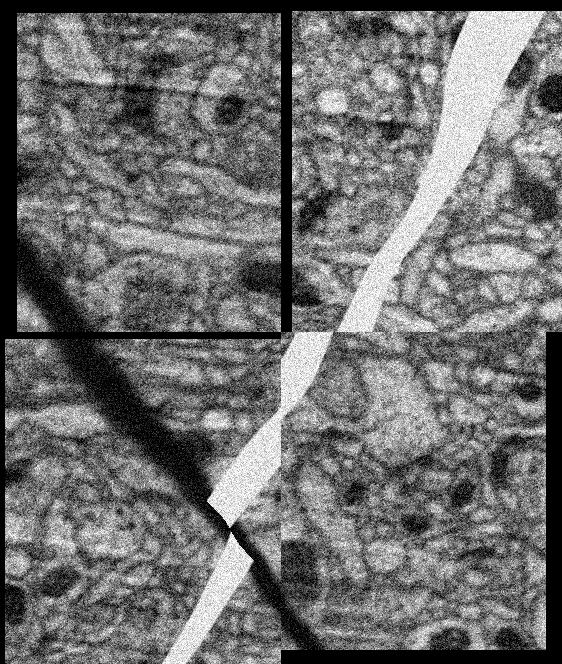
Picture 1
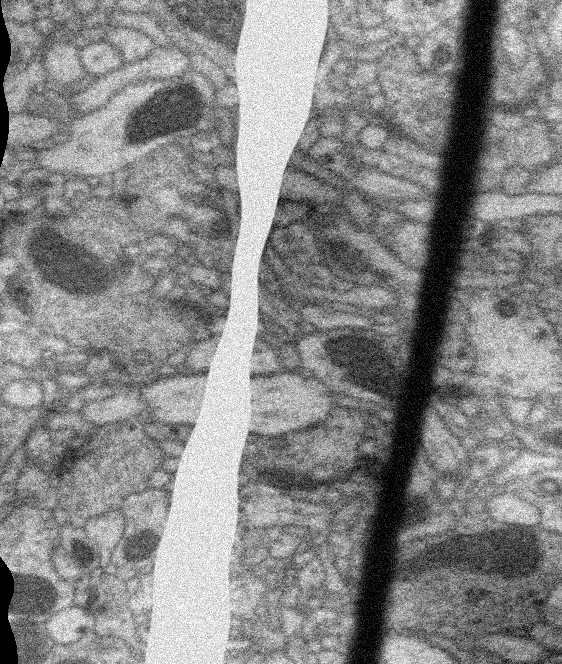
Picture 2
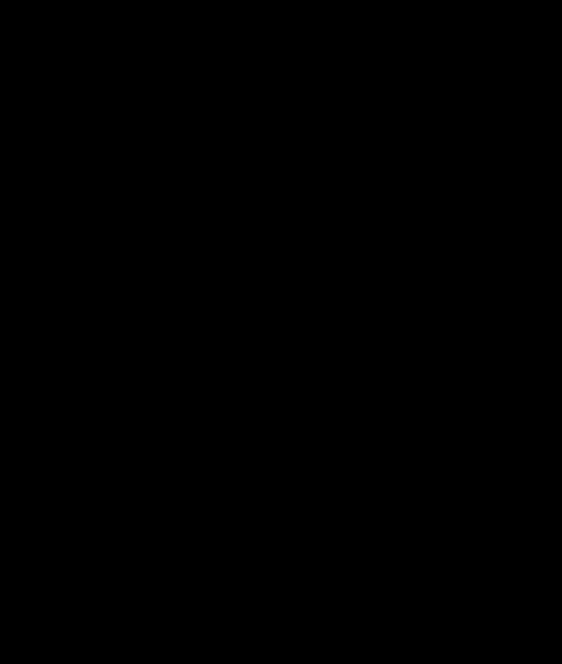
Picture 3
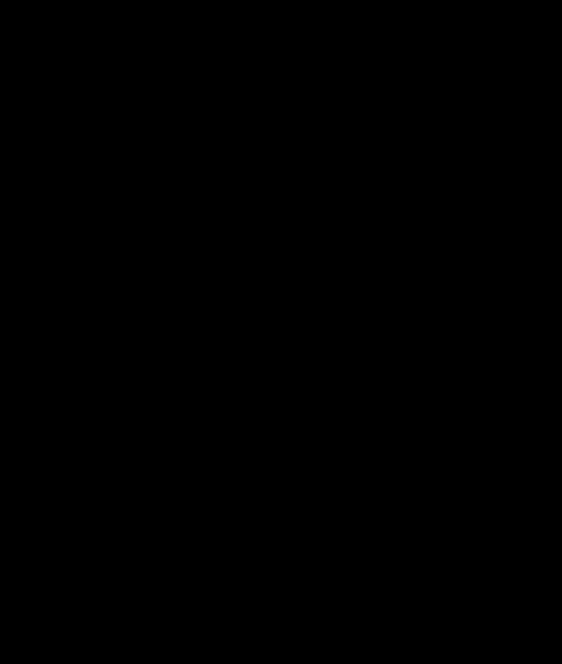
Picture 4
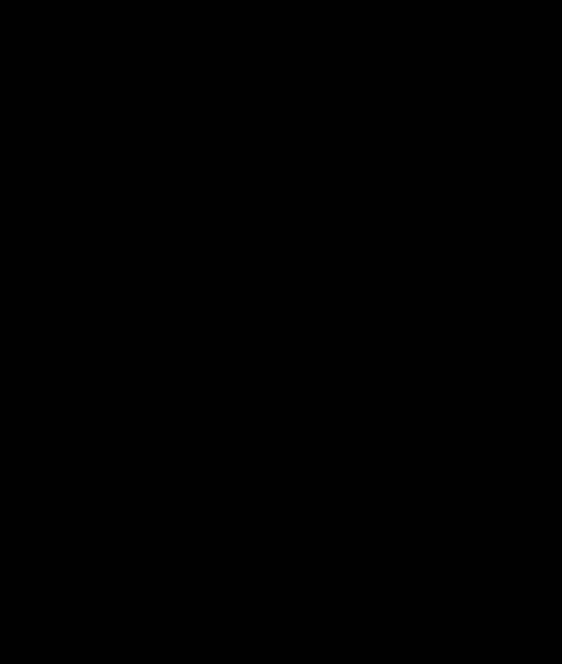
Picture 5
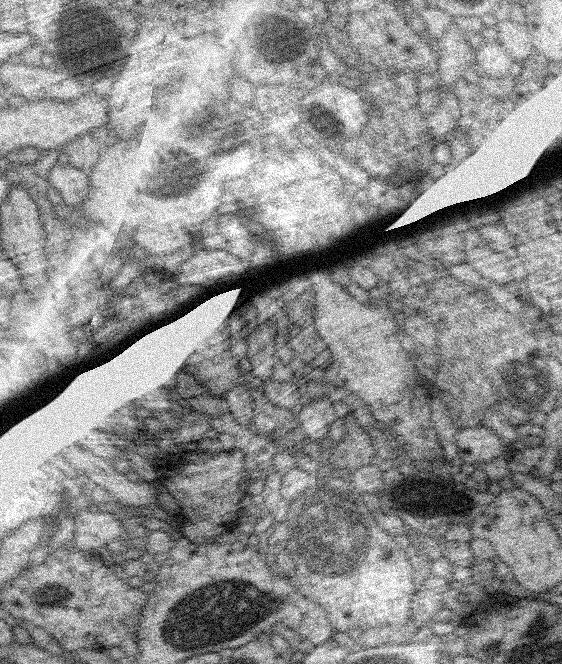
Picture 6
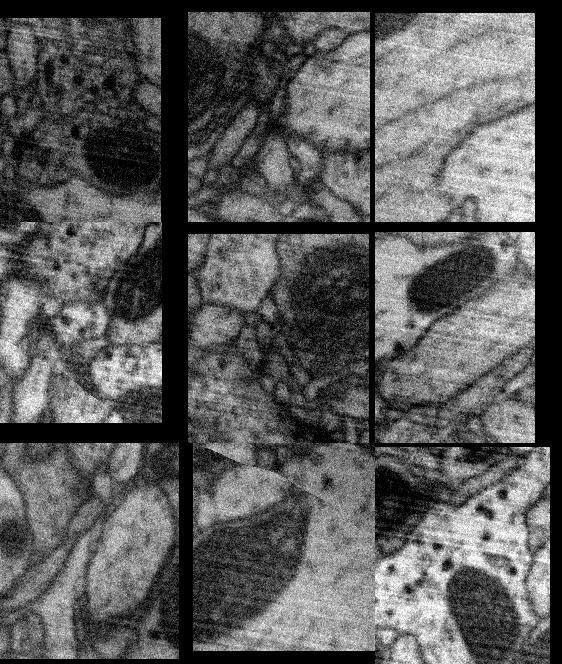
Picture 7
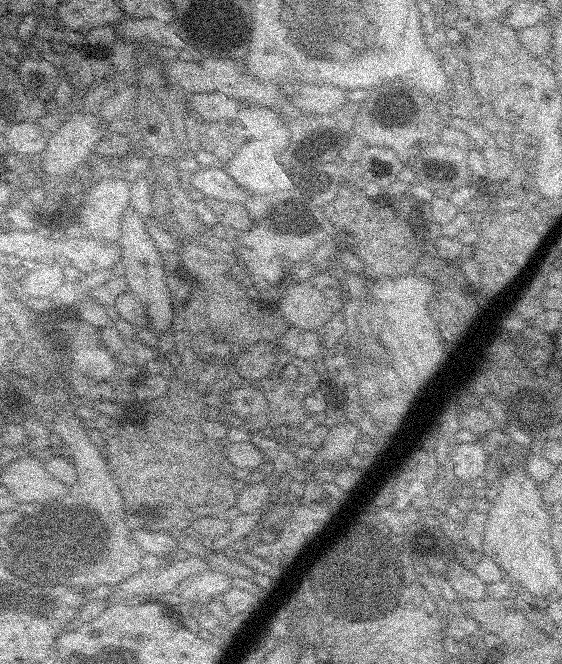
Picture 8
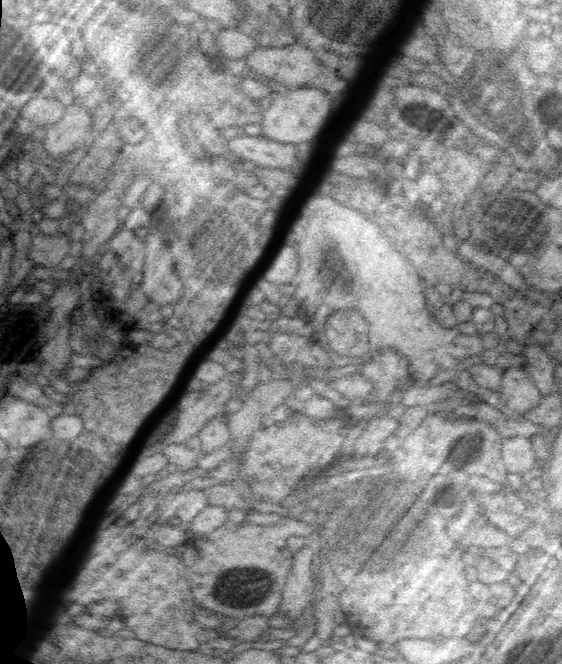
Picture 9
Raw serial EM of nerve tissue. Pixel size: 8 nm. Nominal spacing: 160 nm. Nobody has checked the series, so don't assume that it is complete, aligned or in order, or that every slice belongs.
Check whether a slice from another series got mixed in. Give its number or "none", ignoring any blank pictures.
7

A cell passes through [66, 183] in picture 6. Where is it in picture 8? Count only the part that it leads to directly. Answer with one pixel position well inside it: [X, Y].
[215, 184]

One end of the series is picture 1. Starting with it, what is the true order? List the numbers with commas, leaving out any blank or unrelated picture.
1, 2, 6, 8, 9

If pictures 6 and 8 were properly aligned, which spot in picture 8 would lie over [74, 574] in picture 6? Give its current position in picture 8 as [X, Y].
[147, 629]

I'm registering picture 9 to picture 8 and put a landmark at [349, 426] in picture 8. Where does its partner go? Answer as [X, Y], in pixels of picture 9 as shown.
[314, 344]

